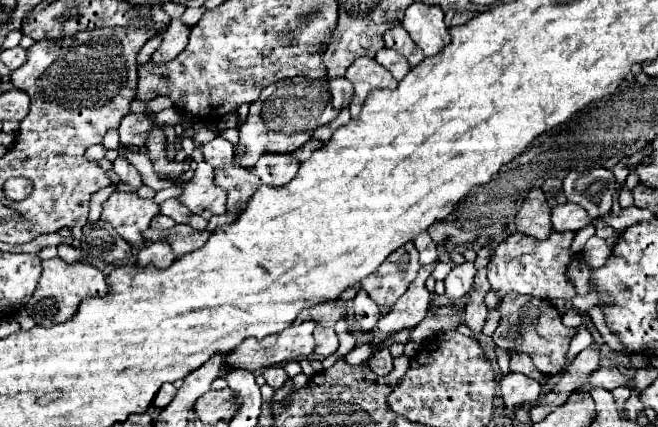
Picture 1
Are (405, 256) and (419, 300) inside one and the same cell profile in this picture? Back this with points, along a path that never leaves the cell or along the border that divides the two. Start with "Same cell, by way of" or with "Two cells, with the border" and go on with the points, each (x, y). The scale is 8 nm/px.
Two cells, with the border (385, 311), (393, 307), (395, 302), (398, 302), (398, 299), (403, 296), (411, 282), (417, 277), (422, 265)

